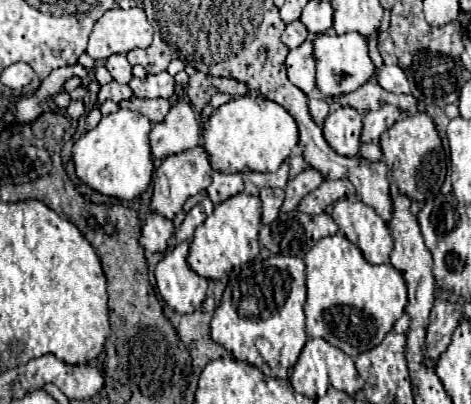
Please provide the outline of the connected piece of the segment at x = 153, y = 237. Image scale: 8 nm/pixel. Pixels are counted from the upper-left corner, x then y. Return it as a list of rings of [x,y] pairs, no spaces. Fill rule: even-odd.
[[[151,212],[141,228],[141,246],[149,252],[165,252],[171,236],[173,236],[173,222],[157,212]]]

